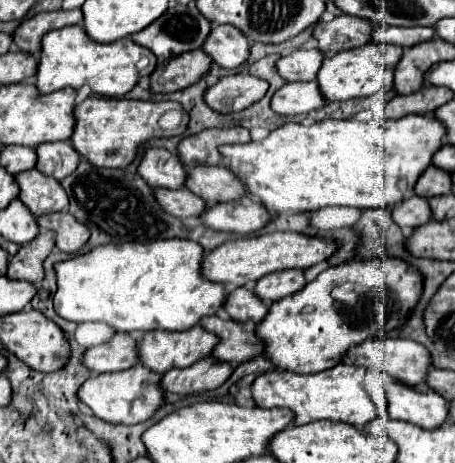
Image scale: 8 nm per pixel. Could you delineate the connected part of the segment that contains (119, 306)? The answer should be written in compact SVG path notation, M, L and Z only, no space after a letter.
M158 239L152 243L122 243L100 245L84 255L76 255L56 265L58 291L54 295L54 307L60 317L68 321L102 321L116 331L186 331L202 321L202 317L216 315L228 297L228 289L220 283L212 283L202 277L202 245L188 239Z

